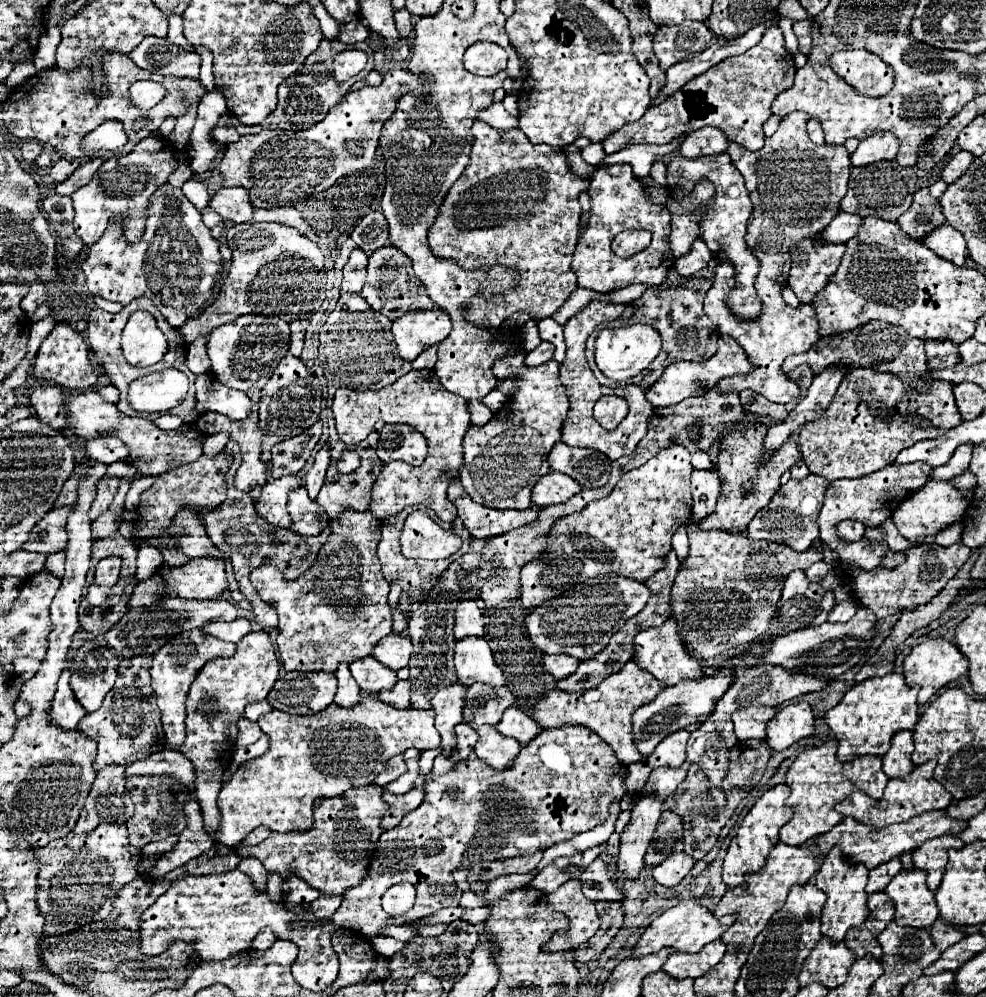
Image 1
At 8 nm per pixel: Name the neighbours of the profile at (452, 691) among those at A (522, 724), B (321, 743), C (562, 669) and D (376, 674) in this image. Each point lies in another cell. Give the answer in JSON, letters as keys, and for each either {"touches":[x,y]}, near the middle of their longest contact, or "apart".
{"A":"apart","B":{"touches":[435,724]},"C":"apart","D":"apart"}

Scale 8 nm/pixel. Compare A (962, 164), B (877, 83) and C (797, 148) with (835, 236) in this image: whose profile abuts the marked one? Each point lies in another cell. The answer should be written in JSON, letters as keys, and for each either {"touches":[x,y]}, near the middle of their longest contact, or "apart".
{"A":"apart","B":"apart","C":{"touches":[828,223]}}

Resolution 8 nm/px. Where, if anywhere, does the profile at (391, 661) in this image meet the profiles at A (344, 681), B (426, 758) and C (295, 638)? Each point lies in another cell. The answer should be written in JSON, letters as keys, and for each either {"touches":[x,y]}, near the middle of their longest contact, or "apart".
{"A":"apart","B":"apart","C":{"touches":[379,641]}}

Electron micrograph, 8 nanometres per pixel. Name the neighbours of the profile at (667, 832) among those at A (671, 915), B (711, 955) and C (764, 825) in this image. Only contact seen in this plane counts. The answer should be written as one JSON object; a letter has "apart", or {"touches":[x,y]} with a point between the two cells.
{"A":"apart","B":"apart","C":"apart"}

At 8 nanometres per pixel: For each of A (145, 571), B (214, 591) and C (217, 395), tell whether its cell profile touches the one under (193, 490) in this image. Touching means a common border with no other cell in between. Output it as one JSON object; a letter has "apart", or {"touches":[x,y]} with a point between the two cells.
{"A":{"touches":[156,550]},"B":{"touches":[177,566]},"C":"apart"}

